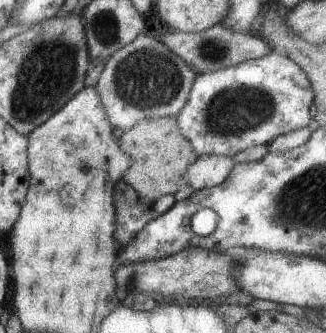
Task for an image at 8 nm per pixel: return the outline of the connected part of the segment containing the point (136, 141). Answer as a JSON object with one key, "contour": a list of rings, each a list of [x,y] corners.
{"contour":[[[177,117],[143,119],[120,137],[120,147],[132,158],[132,165],[122,180],[132,186],[139,197],[156,202],[166,194],[175,194],[187,184],[186,170],[198,157],[189,139],[182,133]]]}

